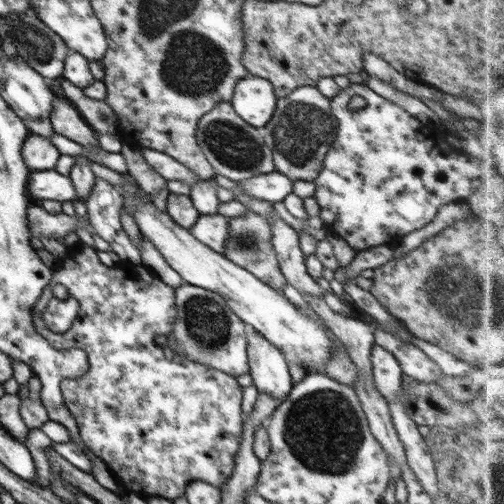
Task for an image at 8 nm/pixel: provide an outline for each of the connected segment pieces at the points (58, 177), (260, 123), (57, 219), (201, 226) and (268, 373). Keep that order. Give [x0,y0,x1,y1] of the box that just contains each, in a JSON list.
[[28,169,77,203],[229,75,277,129],[27,206,95,238],[189,215,230,252],[246,331,294,402]]

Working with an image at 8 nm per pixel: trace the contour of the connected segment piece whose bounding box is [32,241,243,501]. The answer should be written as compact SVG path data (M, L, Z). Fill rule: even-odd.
M79 241L75 245L68 247L68 254L64 258L57 261L53 267L53 275L51 276L50 283L44 288L41 297L34 305L32 322L36 331L44 337L52 347L62 350L64 353L73 353L77 349L81 349L88 354L88 371L82 373L82 377L65 378L60 383L60 390L63 396L66 408L71 412L72 417L75 419L79 428L79 434L84 444L96 456L100 457L106 464L109 470L116 476L122 487L129 494L138 494L143 497L152 495L162 496L168 500L174 500L178 496L185 494L186 487L194 480L203 480L211 485L222 485L232 475L234 467L236 467L236 454L238 454L238 447L242 441L243 420L242 420L242 386L236 381L236 377L230 376L225 372L216 370L206 366L206 364L198 364L188 360L186 356L182 356L180 352L176 352L172 345L159 346L156 343L158 336L167 336L174 338L174 321L177 319L177 312L175 309L175 290L170 288L168 284L164 284L162 280L156 277L152 272L146 269L142 263L132 263L127 260L120 260L117 266L109 268L100 262L97 250ZM61 284L66 287L68 294L76 297L80 310L78 316L72 323L72 326L62 334L52 332L44 323L42 314L47 306L49 300L54 296L52 294L55 285Z

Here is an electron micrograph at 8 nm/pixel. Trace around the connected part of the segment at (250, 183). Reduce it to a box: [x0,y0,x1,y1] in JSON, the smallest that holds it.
[237,171,293,204]

